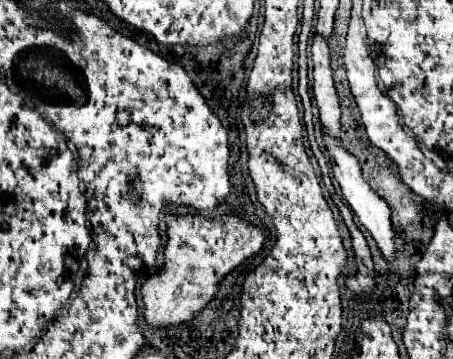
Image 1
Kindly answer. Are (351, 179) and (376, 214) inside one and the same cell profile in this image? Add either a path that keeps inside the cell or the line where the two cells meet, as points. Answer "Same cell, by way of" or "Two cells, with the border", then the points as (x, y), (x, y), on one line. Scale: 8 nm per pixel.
Same cell, by way of (363, 197)

